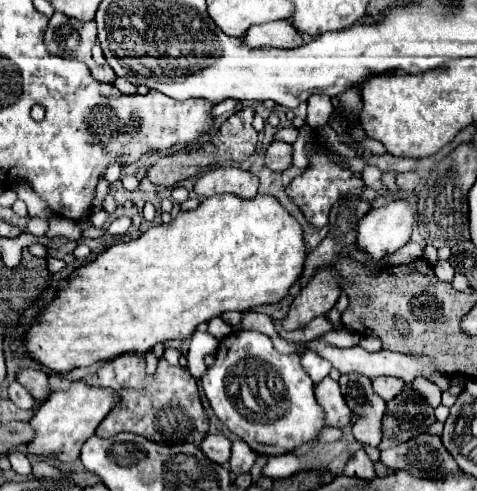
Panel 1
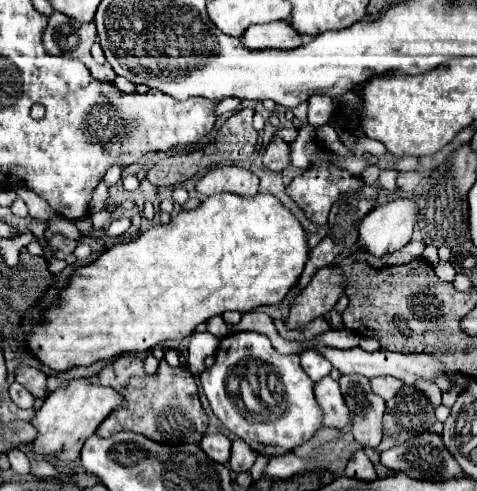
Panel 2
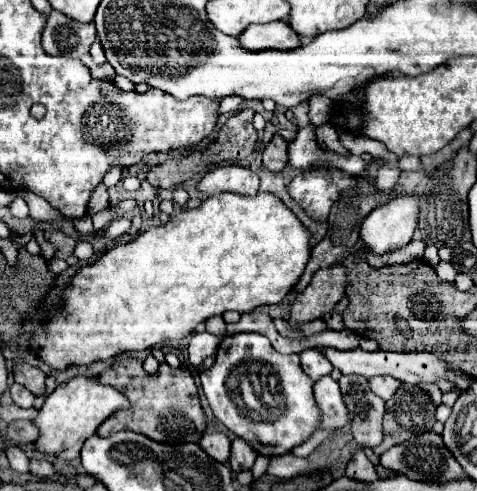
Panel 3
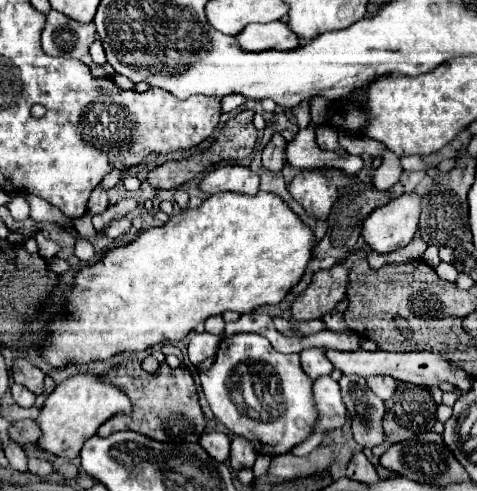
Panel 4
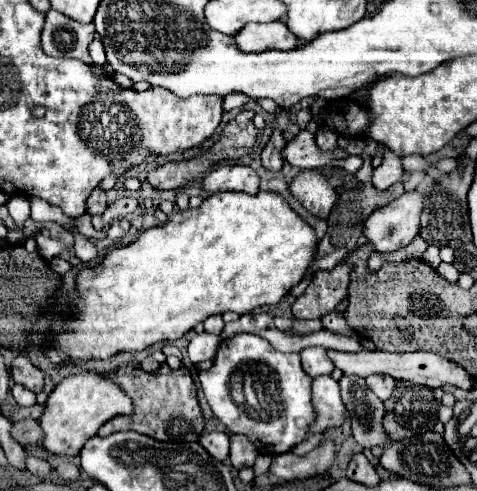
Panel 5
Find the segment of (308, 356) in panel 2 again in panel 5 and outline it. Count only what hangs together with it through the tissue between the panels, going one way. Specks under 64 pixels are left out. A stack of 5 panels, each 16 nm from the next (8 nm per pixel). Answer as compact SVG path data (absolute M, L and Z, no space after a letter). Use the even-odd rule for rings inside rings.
M320 346L304 348L300 354L302 354L302 366L312 378L320 376L320 374L332 374L334 364L328 358L328 350L326 348L320 348Z

